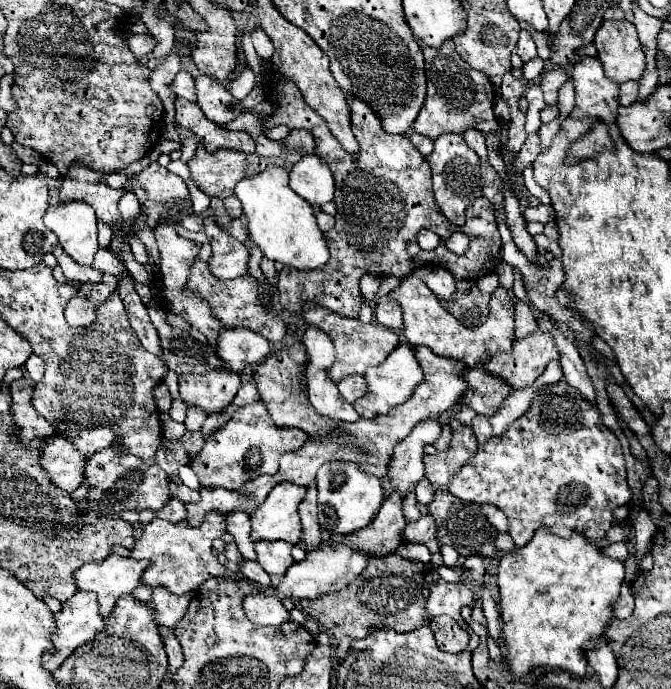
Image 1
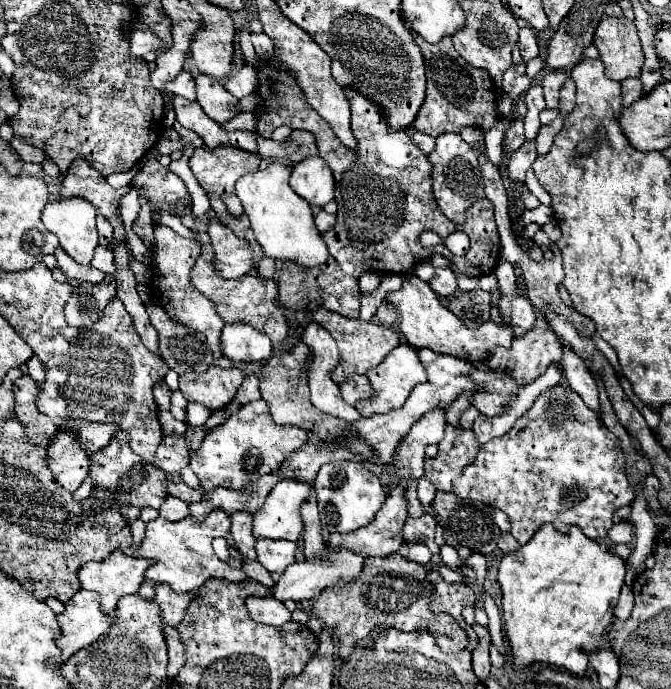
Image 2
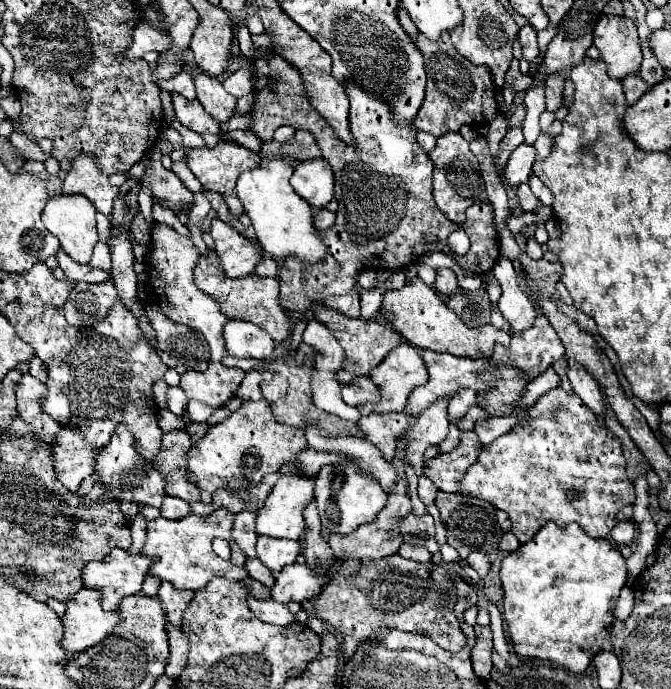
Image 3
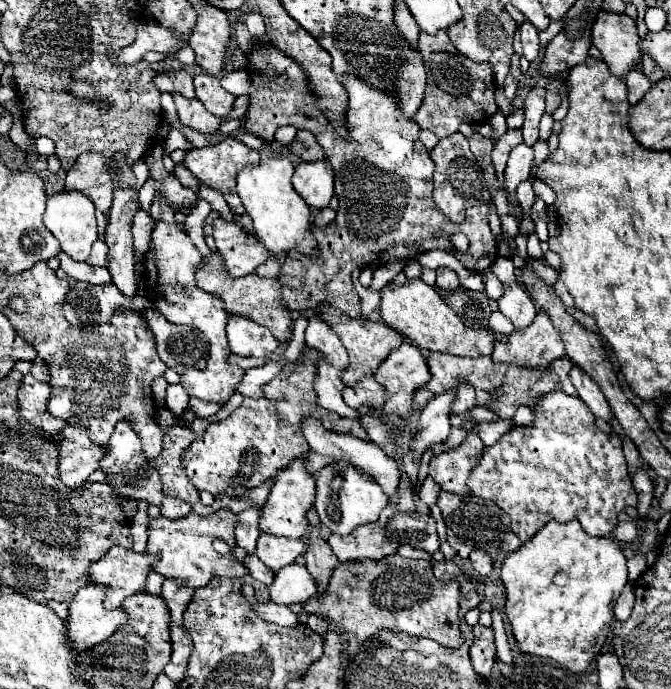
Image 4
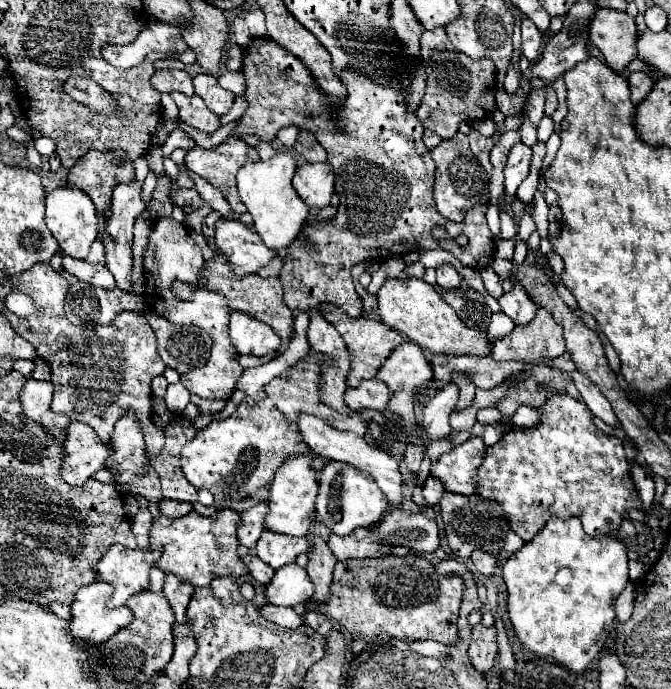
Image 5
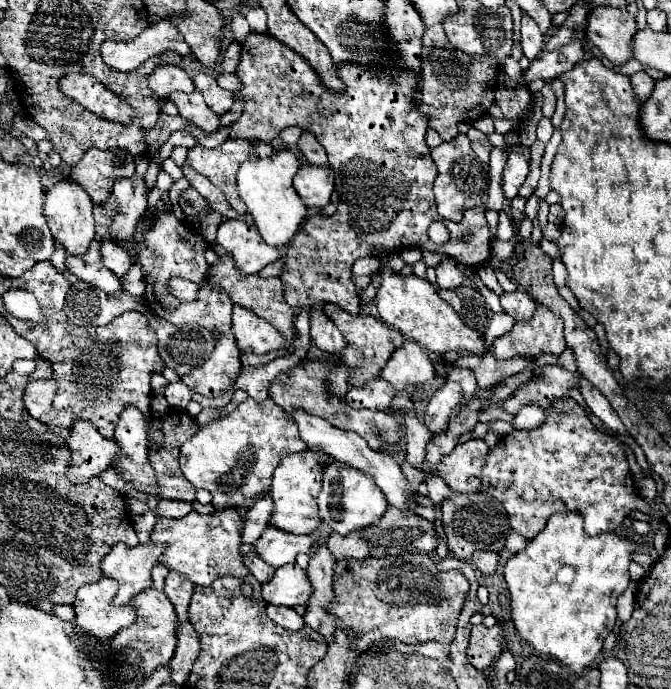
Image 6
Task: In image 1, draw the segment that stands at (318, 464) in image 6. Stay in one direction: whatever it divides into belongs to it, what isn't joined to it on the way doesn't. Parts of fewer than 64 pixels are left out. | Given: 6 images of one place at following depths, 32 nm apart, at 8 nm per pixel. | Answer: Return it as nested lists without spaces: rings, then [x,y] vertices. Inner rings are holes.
[[[292,482],[274,486],[264,504],[252,514],[252,540],[286,540],[298,544],[302,534],[298,504],[306,492],[306,486]]]

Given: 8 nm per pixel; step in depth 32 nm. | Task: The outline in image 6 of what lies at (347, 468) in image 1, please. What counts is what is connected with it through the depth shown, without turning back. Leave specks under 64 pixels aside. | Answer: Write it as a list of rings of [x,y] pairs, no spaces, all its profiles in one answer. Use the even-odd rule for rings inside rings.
[[[332,460],[328,468],[324,470],[324,482],[322,482],[322,492],[318,496],[318,508],[320,508],[320,518],[334,532],[348,534],[368,524],[374,524],[384,514],[386,506],[388,502],[386,502],[384,492],[376,486],[374,478],[366,476],[362,470],[336,462],[336,460]]]

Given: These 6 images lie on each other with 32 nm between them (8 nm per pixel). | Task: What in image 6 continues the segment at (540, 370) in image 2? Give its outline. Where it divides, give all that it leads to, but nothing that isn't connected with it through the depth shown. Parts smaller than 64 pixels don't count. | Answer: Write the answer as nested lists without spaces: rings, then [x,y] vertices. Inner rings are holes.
[[[548,308],[534,312],[530,320],[516,320],[512,330],[494,340],[494,354],[498,358],[512,356],[540,356],[544,352],[562,354],[564,342],[564,322],[552,314]]]

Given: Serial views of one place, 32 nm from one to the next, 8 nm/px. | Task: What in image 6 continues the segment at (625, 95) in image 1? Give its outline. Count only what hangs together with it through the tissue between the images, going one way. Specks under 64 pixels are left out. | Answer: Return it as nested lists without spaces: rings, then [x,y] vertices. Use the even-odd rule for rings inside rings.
[[[636,72],[630,76],[630,82],[632,82],[632,88],[636,92],[636,98],[640,102],[646,102],[654,90],[654,78],[648,76],[646,72]]]

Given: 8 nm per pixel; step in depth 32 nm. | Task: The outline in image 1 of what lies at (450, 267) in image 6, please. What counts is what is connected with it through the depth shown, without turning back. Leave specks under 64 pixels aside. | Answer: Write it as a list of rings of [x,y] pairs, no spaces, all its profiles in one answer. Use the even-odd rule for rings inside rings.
[[[434,268],[434,272],[424,282],[440,300],[450,300],[456,292],[456,280],[446,268]]]

